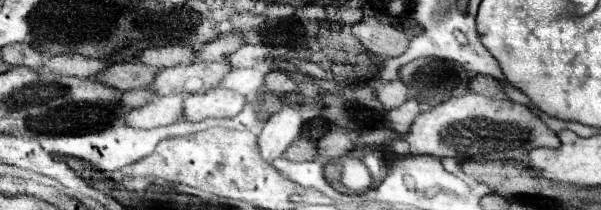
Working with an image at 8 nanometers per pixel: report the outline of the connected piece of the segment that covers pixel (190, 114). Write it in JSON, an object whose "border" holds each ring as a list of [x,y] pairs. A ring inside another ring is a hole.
{"border":[[[214,88],[184,100],[184,120],[200,122],[204,118],[232,118],[244,108],[244,104],[244,96],[232,90]]]}

